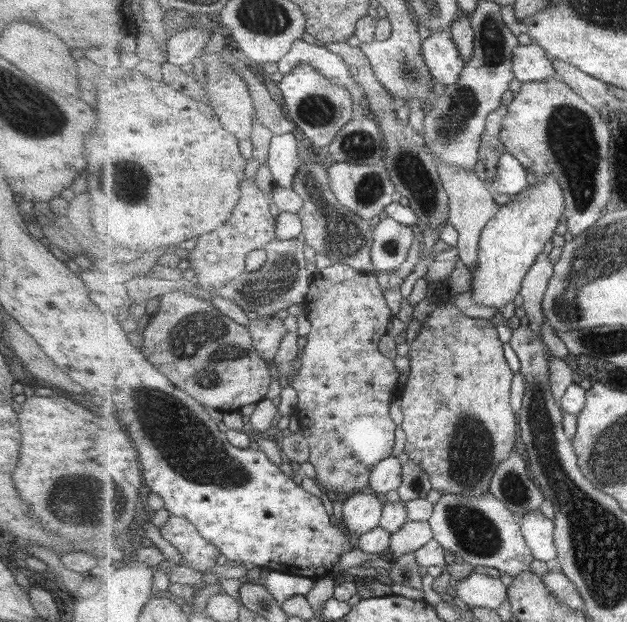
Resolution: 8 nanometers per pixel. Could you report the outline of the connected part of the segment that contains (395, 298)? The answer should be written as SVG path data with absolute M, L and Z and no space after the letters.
M417 229L417 235L413 238L413 244L411 244L411 250L409 250L409 256L407 256L405 263L394 272L383 272L377 275L386 302L392 308L394 316L397 314L397 311L399 311L399 308L401 308L401 300L403 300L401 286L403 286L405 278L411 276L415 263L423 254L421 243L421 232Z

